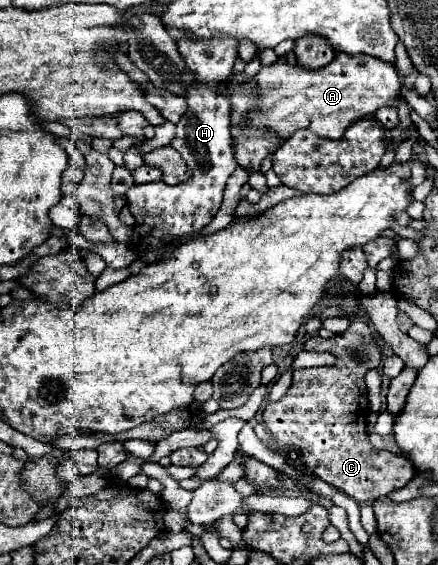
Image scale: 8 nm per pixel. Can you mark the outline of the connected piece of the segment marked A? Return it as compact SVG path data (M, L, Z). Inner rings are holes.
M336 53L334 61L318 71L288 65L278 59L254 75L258 107L248 111L244 125L262 127L286 141L298 129L310 129L324 139L340 139L344 131L362 115L392 105L400 95L400 81L394 65L374 59L372 55Z

